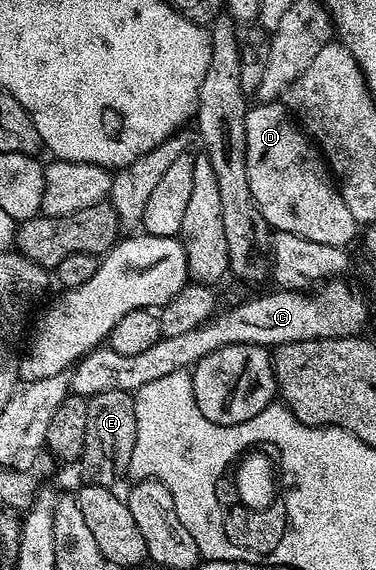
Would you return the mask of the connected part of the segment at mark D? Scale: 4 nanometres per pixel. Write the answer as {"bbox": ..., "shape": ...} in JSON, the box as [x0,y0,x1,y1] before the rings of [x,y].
{"bbox":[245,100,359,247],"shape":[[[280,100],[253,103],[246,108],[245,126],[247,127],[247,180],[251,182],[251,195],[255,195],[255,203],[259,203],[259,211],[263,211],[263,219],[267,219],[270,230],[291,235],[303,235],[303,239],[311,239],[314,243],[331,243],[342,247],[352,246],[353,236],[359,233],[359,222],[351,215],[347,203],[343,203],[343,195],[327,164],[326,158],[319,152],[318,146],[307,136],[306,130],[291,116]]]}

